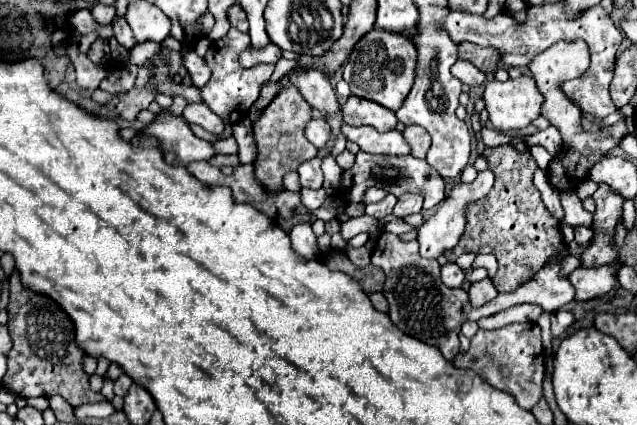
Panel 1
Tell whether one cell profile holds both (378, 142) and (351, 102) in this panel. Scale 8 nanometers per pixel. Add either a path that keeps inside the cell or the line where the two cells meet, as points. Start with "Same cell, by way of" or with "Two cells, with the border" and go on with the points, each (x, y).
Two cells, with the border (344, 124), (350, 124), (353, 126), (370, 126), (376, 129), (376, 131), (379, 131), (380, 133), (387, 133), (388, 131), (391, 131), (394, 127)

